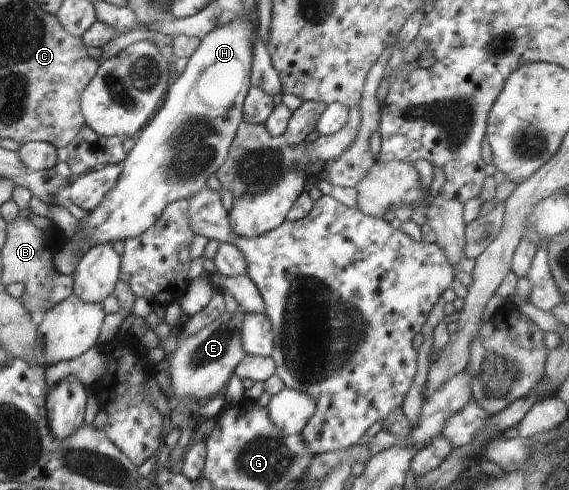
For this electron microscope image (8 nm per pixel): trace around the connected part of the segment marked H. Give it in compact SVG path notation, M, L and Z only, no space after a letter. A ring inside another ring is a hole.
M239 17L227 25L215 27L200 40L199 47L188 58L185 71L176 77L174 83L170 83L161 109L135 137L135 146L122 162L123 171L115 187L95 211L90 211L79 221L79 229L74 237L83 243L77 247L77 257L82 257L93 245L114 245L115 241L125 242L125 239L139 237L159 220L168 204L179 199L188 200L191 195L201 191L209 177L225 163L239 125L244 121L243 103L251 87L253 37L259 37L257 30L253 29L249 17Z

